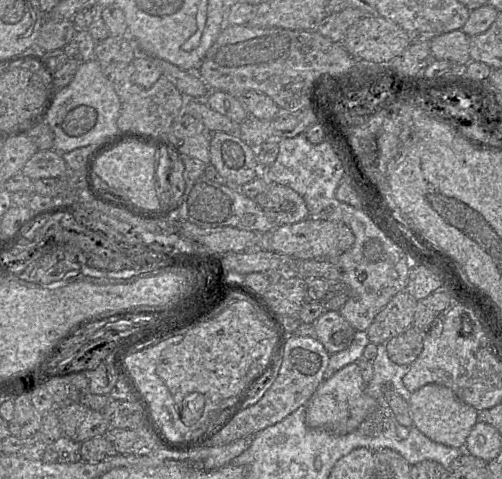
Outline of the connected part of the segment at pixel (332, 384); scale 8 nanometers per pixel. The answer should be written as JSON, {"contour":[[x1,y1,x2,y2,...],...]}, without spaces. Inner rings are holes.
{"contour":[[356,363,344,366,323,380,306,404,306,424,312,428,325,428,335,434,356,430,378,407,377,401,365,392,365,385]]}

